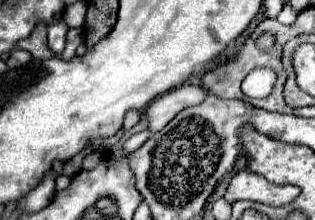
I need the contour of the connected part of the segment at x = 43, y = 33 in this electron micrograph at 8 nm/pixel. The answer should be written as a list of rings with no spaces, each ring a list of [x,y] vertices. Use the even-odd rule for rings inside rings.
[[[37,24],[37,28],[31,32],[29,38],[21,40],[17,44],[17,48],[21,50],[29,50],[33,58],[39,58],[39,60],[45,60],[45,58],[51,58],[53,52],[47,48],[47,26],[45,24]]]

